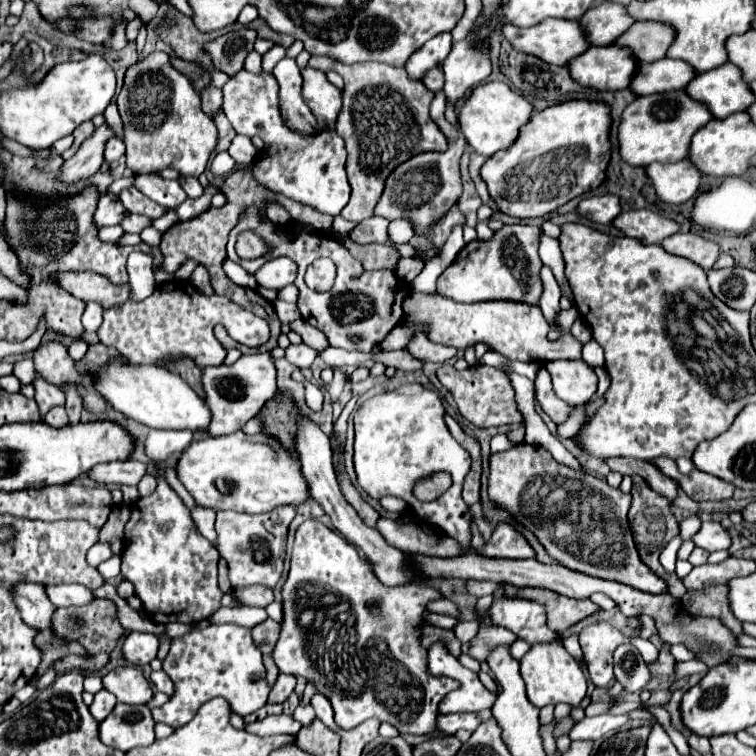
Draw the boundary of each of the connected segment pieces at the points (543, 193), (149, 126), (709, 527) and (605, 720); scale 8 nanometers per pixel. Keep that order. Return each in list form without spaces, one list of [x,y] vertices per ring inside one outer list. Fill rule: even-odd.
[[[566,101],[548,107],[532,115],[508,149],[492,155],[480,167],[480,177],[502,213],[518,219],[546,217],[570,199],[602,185],[610,159],[608,129],[610,107],[604,103]]]
[[[150,53],[148,57],[136,61],[128,67],[124,77],[124,87],[118,95],[118,111],[124,123],[124,143],[126,143],[126,167],[132,173],[148,173],[154,169],[172,167],[184,177],[200,177],[206,169],[210,155],[218,143],[218,129],[200,109],[200,95],[194,91],[192,83],[172,67],[168,53]]]
[[[704,521],[700,531],[692,537],[694,545],[696,547],[702,547],[706,551],[720,551],[720,549],[728,549],[730,547],[730,537],[728,537],[728,531],[714,523],[714,521]]]
[[[598,715],[594,717],[584,717],[578,721],[570,733],[570,739],[597,740],[605,733],[618,730],[628,721],[626,715]]]

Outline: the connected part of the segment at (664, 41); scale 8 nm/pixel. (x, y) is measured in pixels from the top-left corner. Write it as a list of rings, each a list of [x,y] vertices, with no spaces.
[[[636,21],[614,43],[630,49],[640,63],[652,63],[666,55],[666,49],[670,47],[672,39],[674,31],[668,25],[654,21]]]

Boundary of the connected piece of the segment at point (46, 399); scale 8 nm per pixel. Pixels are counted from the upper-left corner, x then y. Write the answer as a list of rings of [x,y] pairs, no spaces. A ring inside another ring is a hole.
[[[42,377],[34,379],[34,387],[36,387],[34,399],[36,399],[38,409],[40,409],[40,421],[44,421],[44,413],[48,413],[48,409],[66,403],[66,395],[56,385],[46,383]]]

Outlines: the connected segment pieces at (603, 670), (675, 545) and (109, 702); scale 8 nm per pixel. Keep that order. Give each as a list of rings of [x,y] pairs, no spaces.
[[[608,623],[590,625],[580,633],[580,645],[586,659],[586,669],[594,687],[608,687],[608,683],[614,679],[612,653],[618,647],[618,643],[626,639],[628,637],[624,637]]]
[[[676,535],[676,537],[664,547],[664,551],[660,553],[660,563],[662,563],[662,567],[666,567],[666,571],[674,571],[676,551],[680,549],[680,545],[682,545],[682,537]]]
[[[102,689],[94,695],[94,703],[90,705],[90,713],[94,715],[96,721],[102,721],[114,709],[114,705],[116,705],[116,697],[112,693],[108,693],[106,689]]]

